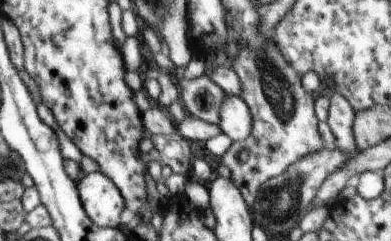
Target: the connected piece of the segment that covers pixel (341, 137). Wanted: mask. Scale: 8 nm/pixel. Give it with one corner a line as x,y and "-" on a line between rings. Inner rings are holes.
339,93
330,96
330,109
328,110
329,126
336,136
336,144
333,149
341,149
344,153
357,152
357,146
352,131
356,112
351,103

